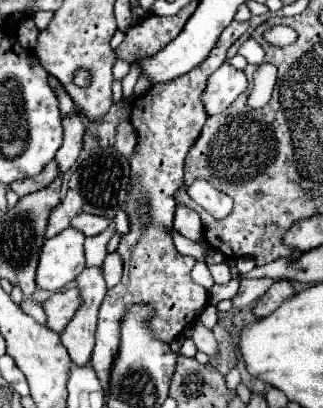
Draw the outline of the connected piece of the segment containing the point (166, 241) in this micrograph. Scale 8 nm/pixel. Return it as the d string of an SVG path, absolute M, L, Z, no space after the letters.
M231 22L221 33L215 47L207 58L191 72L174 80L151 86L139 100L133 102L131 124L137 132L137 148L131 160L131 178L137 176L127 198L127 214L131 232L121 238L119 252L125 260L121 282L111 288L99 310L99 326L95 334L93 368L107 390L109 368L119 344L119 322L127 306L137 302L149 302L155 306L157 316L151 320L151 330L159 340L171 342L175 336L195 322L207 306L207 290L191 280L191 268L195 258L181 256L175 250L171 236L165 232L175 216L175 192L183 186L185 156L197 142L207 114L201 104L201 92L205 90L208 77L227 60L227 48L249 28L249 22Z

